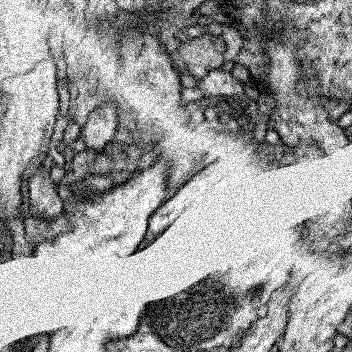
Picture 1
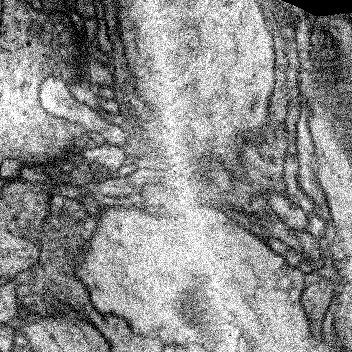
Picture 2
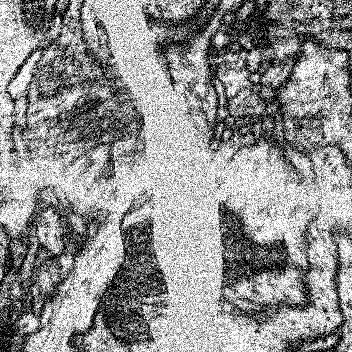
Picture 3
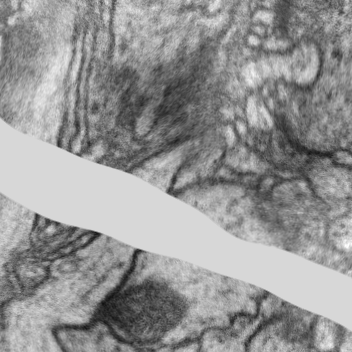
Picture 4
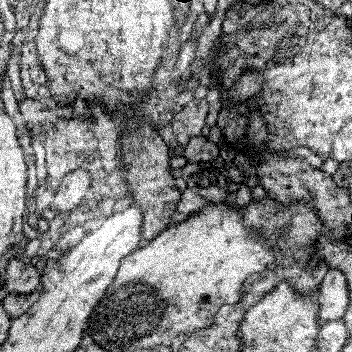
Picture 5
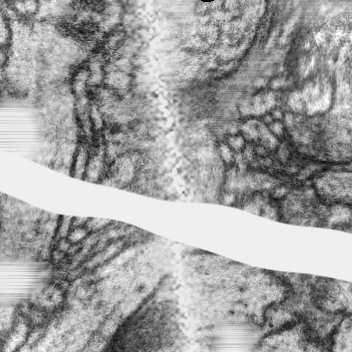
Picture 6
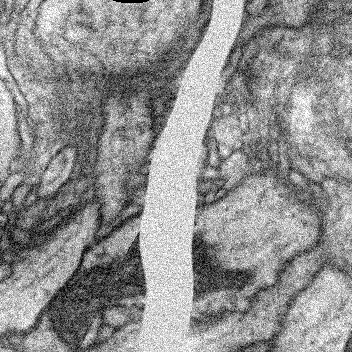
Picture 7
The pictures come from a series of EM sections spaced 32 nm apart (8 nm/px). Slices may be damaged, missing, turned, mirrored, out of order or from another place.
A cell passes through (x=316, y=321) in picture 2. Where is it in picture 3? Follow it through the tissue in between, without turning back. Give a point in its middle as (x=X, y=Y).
(x=49, y=229)

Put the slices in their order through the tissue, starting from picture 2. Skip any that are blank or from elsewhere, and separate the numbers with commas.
2, 4, 6, 5, 1, 7, 3

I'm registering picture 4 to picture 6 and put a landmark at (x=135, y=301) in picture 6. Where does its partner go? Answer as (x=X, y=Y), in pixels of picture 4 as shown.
(x=118, y=277)

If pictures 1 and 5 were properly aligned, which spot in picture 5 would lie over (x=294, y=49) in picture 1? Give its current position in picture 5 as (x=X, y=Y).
(x=267, y=112)

